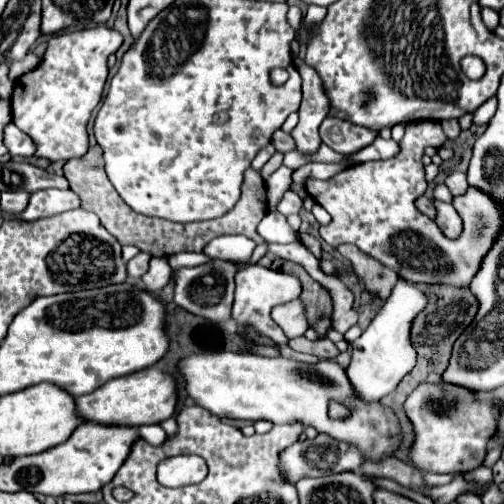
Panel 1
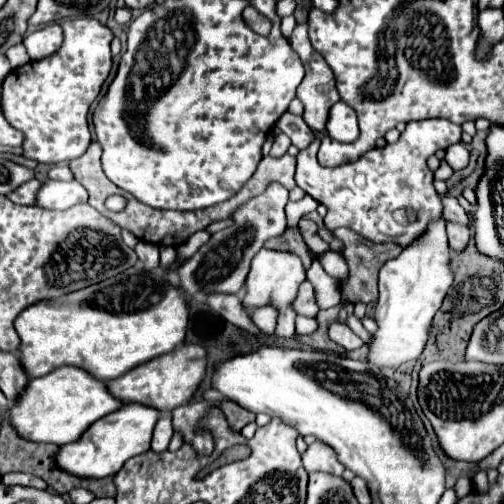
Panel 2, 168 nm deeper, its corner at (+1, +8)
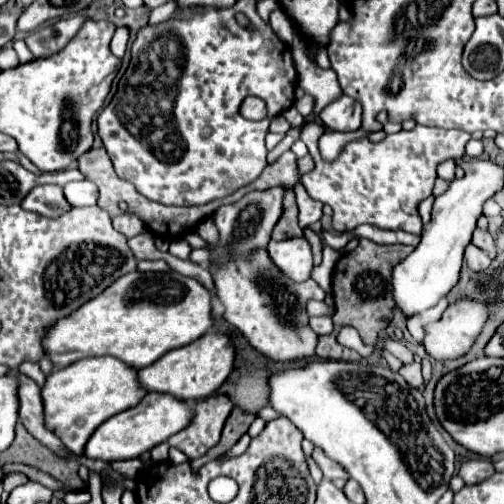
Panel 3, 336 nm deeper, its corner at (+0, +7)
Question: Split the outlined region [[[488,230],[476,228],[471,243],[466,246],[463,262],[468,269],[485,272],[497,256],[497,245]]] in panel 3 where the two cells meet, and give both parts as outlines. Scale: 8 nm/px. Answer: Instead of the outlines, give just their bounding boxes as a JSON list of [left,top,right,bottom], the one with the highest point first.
[[472,228,497,260],[463,242,491,272]]

